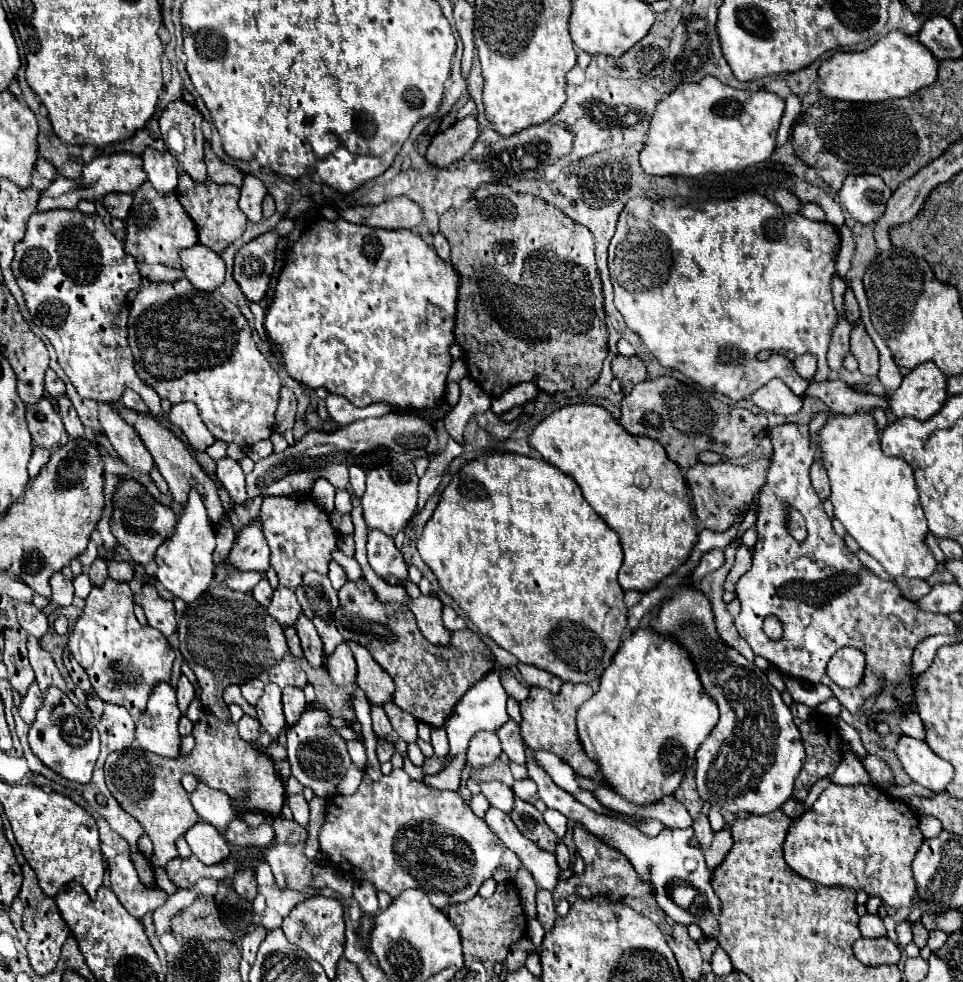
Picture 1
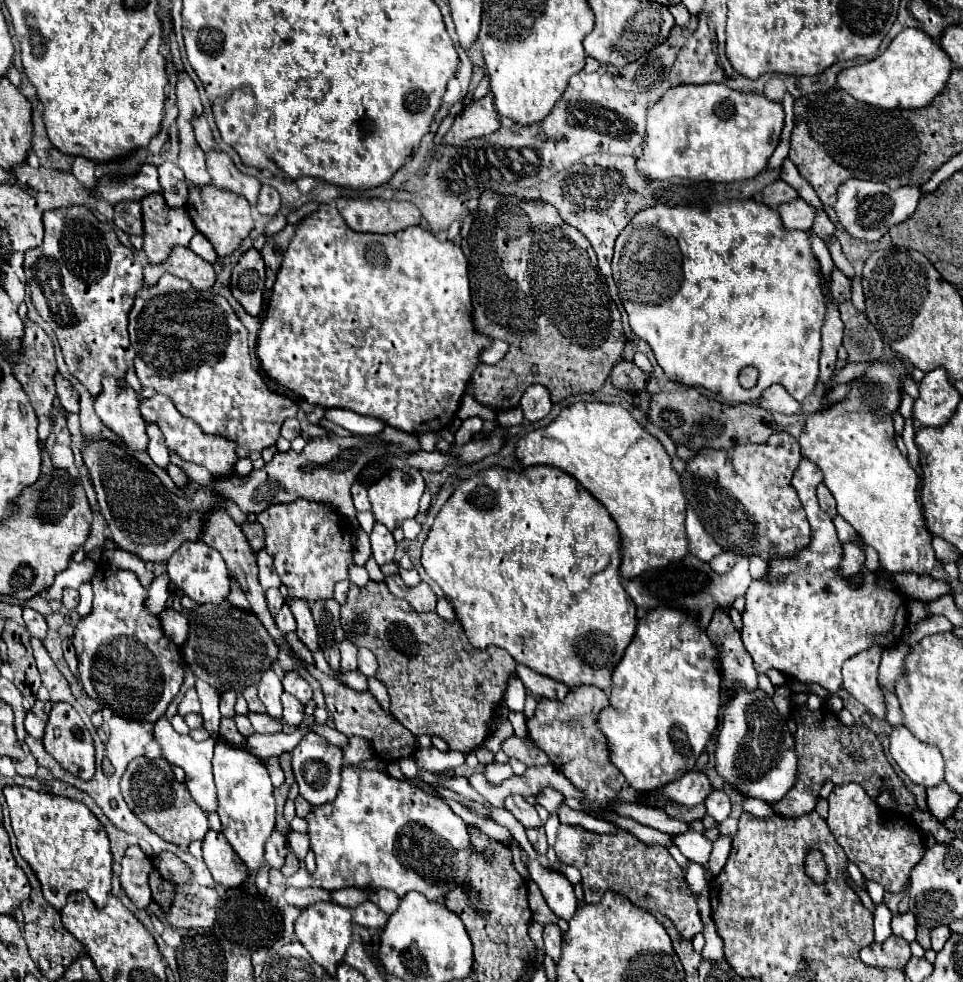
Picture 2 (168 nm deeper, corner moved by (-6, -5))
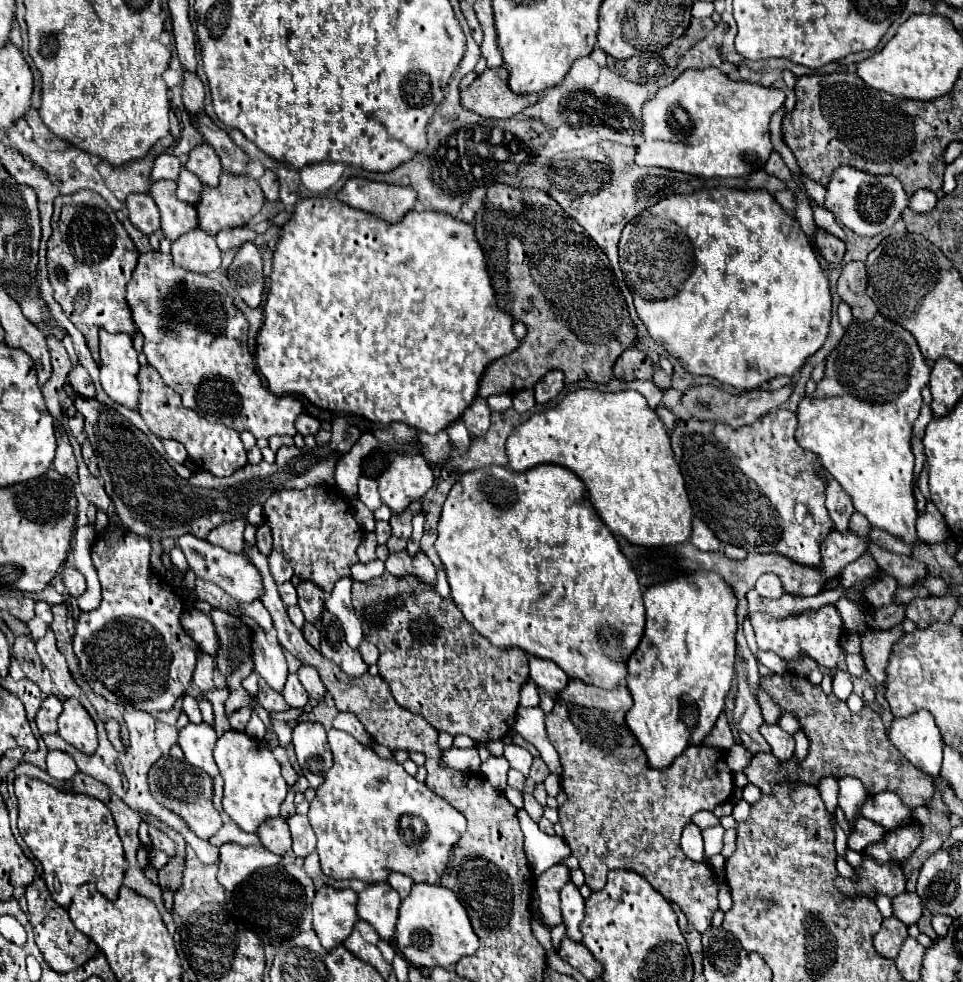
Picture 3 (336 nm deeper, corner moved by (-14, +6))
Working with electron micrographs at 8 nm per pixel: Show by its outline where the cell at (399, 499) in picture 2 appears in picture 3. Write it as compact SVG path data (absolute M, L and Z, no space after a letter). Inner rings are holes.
M396 454L388 470L378 478L378 492L392 512L402 514L410 502L420 500L432 484L434 474L422 454Z

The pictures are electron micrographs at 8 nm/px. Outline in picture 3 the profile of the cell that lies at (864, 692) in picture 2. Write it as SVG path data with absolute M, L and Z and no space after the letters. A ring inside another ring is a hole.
M846 654L846 666L852 676L862 676L866 672L866 664L862 654Z

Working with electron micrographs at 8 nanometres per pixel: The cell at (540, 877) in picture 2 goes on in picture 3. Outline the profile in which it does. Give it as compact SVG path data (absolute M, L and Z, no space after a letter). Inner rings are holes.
M568 882L562 888L560 898L562 898L562 924L566 926L566 936L570 940L582 942L582 932L578 924L584 918L584 898L580 896L578 888L572 882Z

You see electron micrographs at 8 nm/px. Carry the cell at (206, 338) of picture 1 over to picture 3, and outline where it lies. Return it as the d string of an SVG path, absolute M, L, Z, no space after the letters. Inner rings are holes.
M148 252L140 254L138 258L138 266L126 286L126 302L130 306L134 324L144 334L144 354L148 364L160 372L166 386L182 396L186 408L196 410L208 422L230 426L236 432L248 430L256 438L296 434L294 422L302 412L302 404L294 396L276 396L266 386L262 386L254 356L246 346L248 320L232 304L232 298L226 294L220 282L176 266L170 254Z

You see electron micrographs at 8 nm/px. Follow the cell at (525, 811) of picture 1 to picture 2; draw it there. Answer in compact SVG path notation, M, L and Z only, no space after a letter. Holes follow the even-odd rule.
M528 827L528 829L526 829L526 835L528 835L532 847L536 849L536 853L544 857L546 851L548 851L548 843L546 843L546 833L544 833L544 829L542 829L542 827L536 827L536 829Z

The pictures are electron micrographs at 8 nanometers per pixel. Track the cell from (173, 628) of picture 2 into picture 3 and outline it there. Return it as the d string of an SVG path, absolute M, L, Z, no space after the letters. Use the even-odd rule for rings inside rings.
M186 608L186 612L182 614L182 626L186 634L194 638L194 642L200 646L202 652L208 652L210 656L218 654L218 636L208 614L196 608Z

